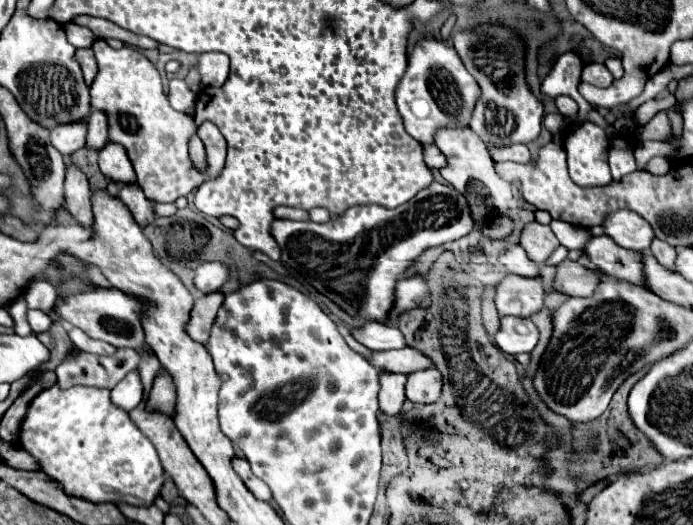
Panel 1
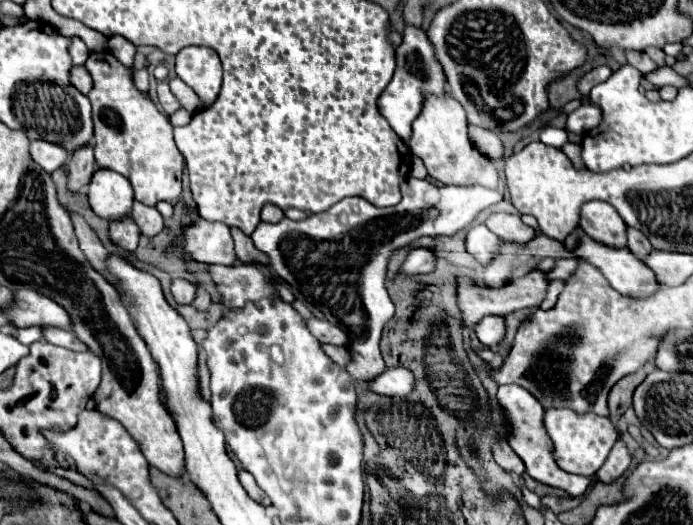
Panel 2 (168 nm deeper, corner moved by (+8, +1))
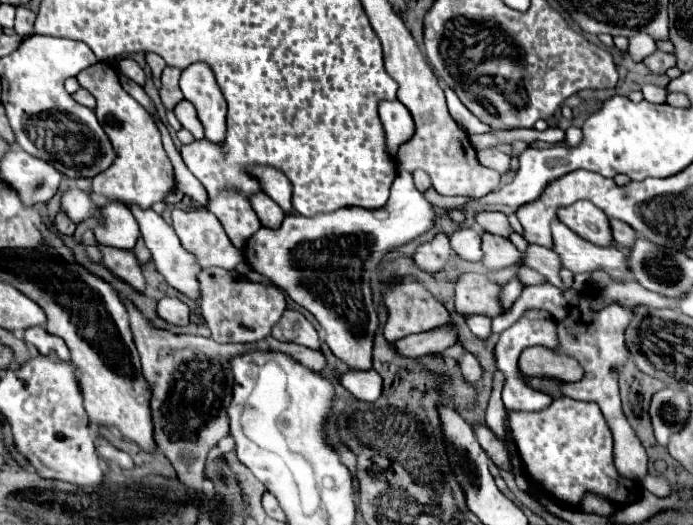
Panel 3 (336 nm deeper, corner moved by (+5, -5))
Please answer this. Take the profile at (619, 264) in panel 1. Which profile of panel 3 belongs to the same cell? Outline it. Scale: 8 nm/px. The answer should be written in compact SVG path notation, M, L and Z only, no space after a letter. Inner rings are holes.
M483 234L483 252L485 252L483 266L489 272L499 272L523 264L523 252L519 252L511 240L501 236Z

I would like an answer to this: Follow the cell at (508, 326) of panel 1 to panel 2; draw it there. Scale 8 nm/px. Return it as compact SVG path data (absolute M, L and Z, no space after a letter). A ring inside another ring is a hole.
M484 316L476 326L474 326L476 338L488 346L494 348L502 336L504 336L504 318L502 316Z

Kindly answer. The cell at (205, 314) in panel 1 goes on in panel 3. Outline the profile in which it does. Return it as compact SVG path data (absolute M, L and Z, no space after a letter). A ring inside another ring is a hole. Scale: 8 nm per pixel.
M131 204L129 208L131 208L133 216L135 216L137 222L139 222L141 236L143 236L147 248L151 250L151 258L155 260L157 270L165 276L165 280L169 280L169 284L171 284L173 288L177 288L179 292L183 292L183 294L189 296L191 300L199 300L199 280L197 280L197 274L201 272L201 268L199 268L195 256L191 256L189 252L185 252L185 248L181 246L181 242L179 242L175 230L173 230L159 214L155 214L153 210L141 210L141 208L133 206L133 204Z

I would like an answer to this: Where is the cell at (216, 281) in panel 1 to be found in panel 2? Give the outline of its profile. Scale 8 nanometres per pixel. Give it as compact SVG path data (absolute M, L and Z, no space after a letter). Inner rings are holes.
M174 280L170 286L170 292L176 300L176 304L192 304L196 296L196 284L186 282L186 280Z

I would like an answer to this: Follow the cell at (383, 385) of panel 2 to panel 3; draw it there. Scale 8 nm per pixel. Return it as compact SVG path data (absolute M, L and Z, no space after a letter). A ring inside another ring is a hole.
M349 370L341 376L341 384L359 400L377 400L379 392L383 392L383 380L375 370Z

